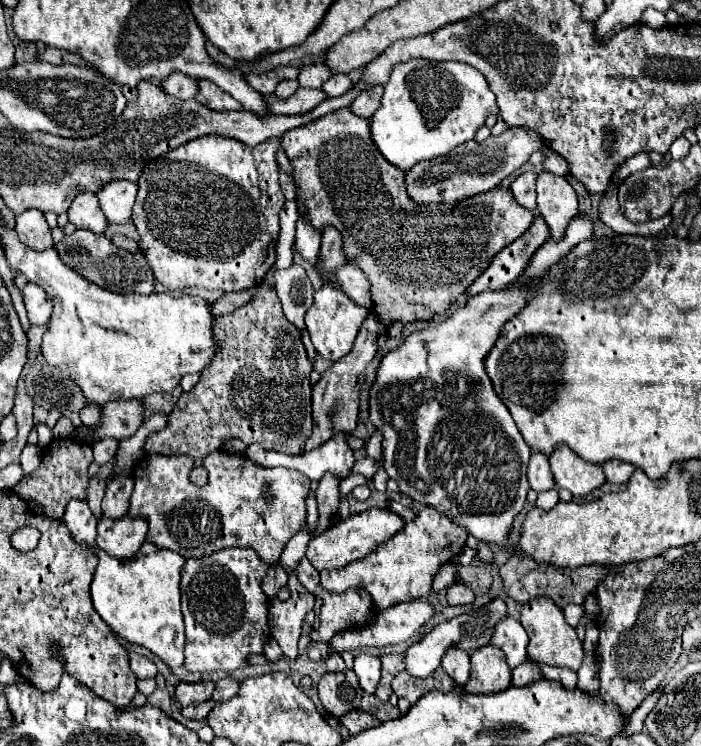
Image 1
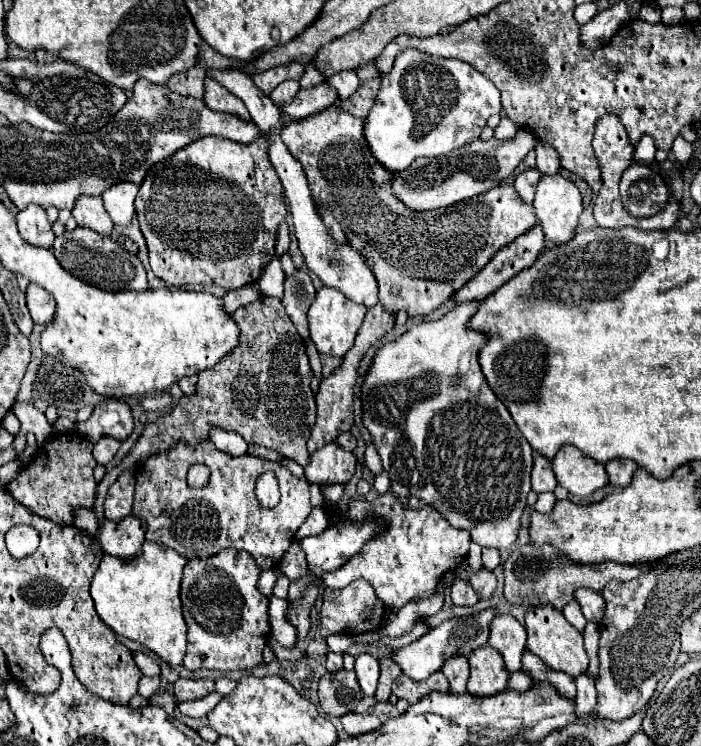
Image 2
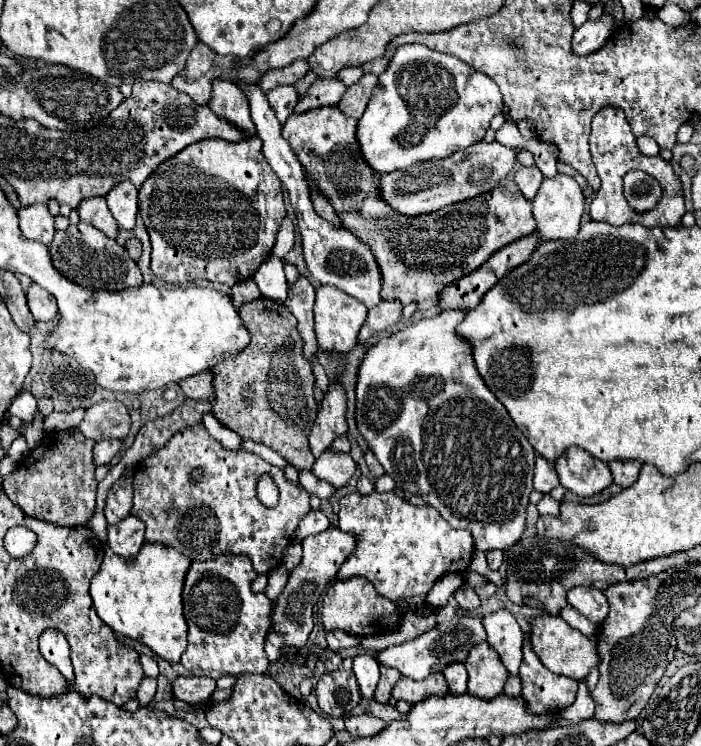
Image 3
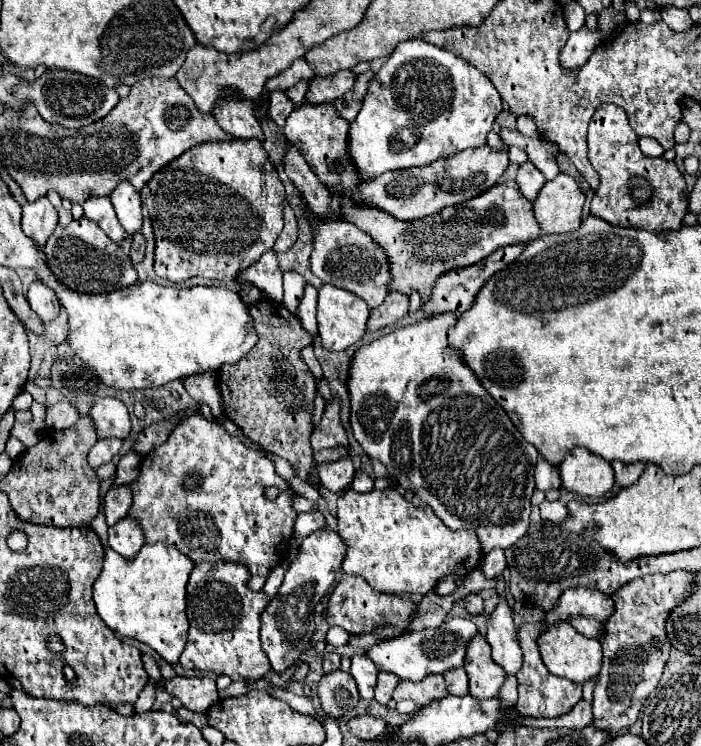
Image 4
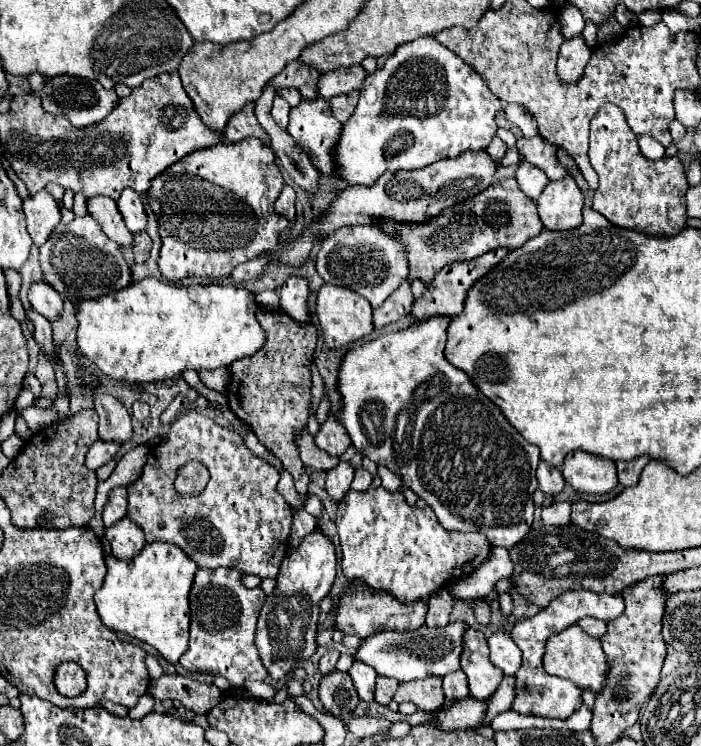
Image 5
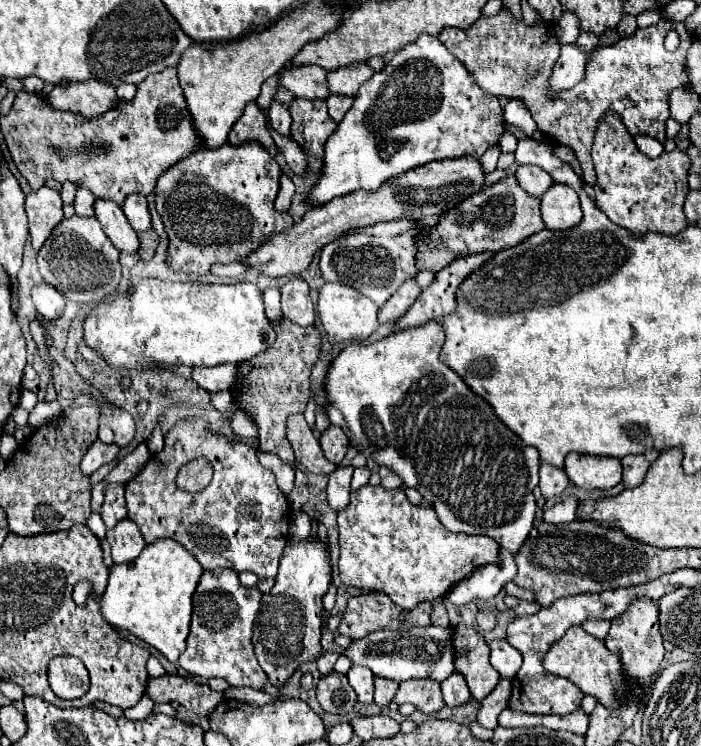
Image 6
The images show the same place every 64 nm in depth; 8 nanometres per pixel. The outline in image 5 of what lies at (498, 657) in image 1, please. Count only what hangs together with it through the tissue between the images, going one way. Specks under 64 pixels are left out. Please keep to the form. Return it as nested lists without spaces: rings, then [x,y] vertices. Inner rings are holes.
[[[468,628],[468,632],[464,632],[460,668],[466,674],[470,684],[470,694],[476,700],[488,700],[504,678],[504,674],[498,668],[494,668],[488,656],[490,650],[486,644],[486,636],[480,630]]]

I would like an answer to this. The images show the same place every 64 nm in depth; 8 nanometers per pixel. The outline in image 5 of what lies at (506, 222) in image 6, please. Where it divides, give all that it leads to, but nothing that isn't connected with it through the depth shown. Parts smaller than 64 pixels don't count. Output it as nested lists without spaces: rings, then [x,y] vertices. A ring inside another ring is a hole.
[[[514,178],[500,180],[488,186],[478,196],[456,204],[442,214],[430,218],[426,224],[396,224],[396,222],[380,222],[388,232],[394,230],[402,244],[408,246],[408,262],[410,262],[410,278],[408,282],[420,278],[426,284],[434,280],[434,276],[454,260],[472,260],[494,248],[520,248],[526,240],[538,236],[544,226],[540,224],[536,202],[528,200],[524,192],[520,192]]]

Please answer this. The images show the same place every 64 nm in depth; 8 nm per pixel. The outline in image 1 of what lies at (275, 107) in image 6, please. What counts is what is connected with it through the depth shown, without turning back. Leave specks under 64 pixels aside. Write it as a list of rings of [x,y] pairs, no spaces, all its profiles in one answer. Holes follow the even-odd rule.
[[[284,80],[284,82],[278,84],[278,88],[276,88],[274,94],[280,96],[280,98],[288,98],[288,96],[292,96],[296,90],[298,90],[298,80]]]

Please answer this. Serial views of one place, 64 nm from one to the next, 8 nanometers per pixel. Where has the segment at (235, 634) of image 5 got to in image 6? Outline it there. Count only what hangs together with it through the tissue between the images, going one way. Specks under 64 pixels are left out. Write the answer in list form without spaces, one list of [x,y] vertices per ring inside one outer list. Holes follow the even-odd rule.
[[[232,570],[204,572],[194,592],[194,612],[190,634],[186,638],[186,650],[180,654],[178,664],[192,676],[200,678],[224,678],[230,686],[250,686],[264,690],[268,678],[260,668],[252,648],[252,624],[260,610],[262,592],[258,588],[244,588],[238,574]]]

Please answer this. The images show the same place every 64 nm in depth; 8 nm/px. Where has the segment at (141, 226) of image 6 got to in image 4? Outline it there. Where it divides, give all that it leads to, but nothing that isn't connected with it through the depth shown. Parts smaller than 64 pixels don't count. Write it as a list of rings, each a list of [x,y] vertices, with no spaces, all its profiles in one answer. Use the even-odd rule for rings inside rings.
[[[128,182],[118,184],[118,188],[112,192],[110,200],[114,204],[114,210],[118,214],[120,224],[124,226],[124,230],[128,234],[138,232],[142,226],[142,202],[140,202],[140,194],[132,188],[132,184],[128,184]]]

